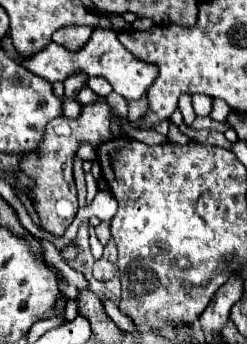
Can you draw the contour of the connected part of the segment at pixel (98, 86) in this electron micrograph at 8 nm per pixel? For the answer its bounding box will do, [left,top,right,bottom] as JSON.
[89,76,113,96]

